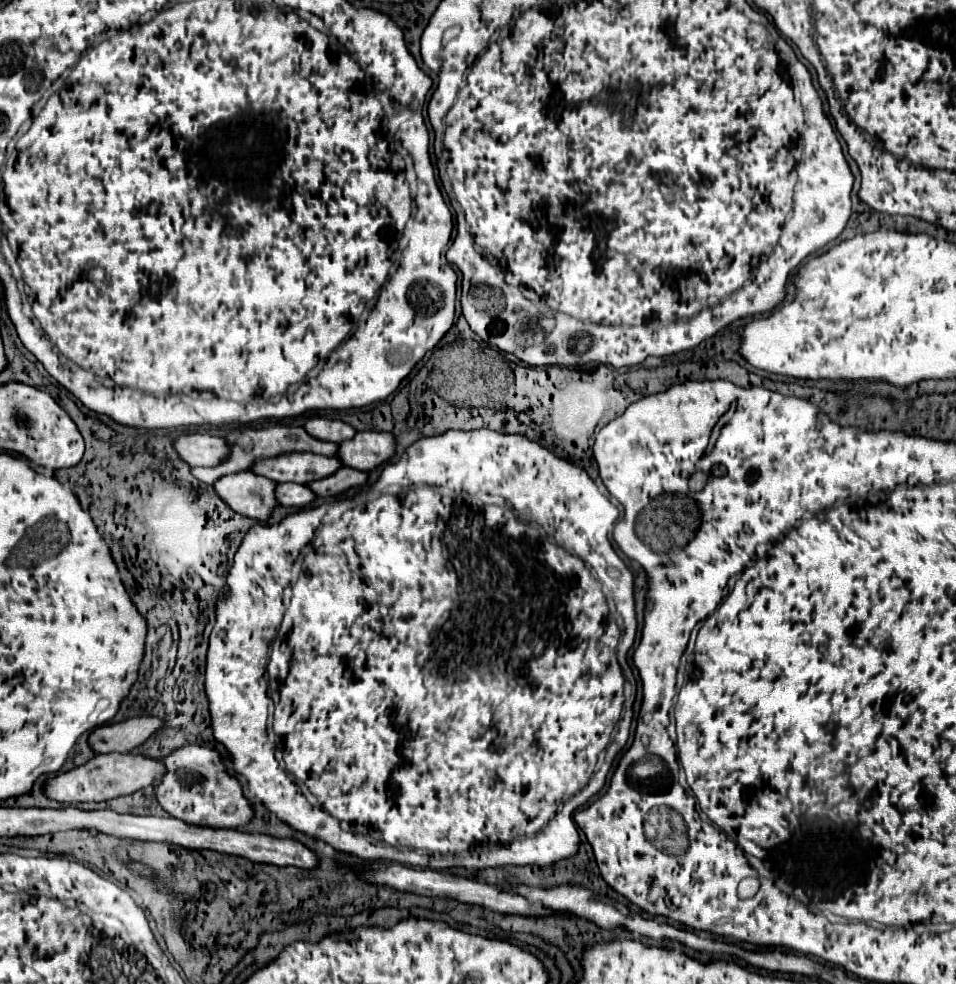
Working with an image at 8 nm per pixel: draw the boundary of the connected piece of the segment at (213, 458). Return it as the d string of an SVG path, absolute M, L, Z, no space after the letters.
M182 435L174 443L178 455L190 463L190 467L216 467L226 461L230 455L230 447L226 439L214 435Z

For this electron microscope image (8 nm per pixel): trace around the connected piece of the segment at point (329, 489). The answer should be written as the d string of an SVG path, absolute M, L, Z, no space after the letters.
M342 467L334 475L310 483L310 489L320 497L336 497L346 493L352 487L362 487L366 483L368 483L368 473L352 467Z

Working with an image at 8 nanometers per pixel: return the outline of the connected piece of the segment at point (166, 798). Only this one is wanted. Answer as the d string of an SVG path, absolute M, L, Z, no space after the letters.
M180 747L164 757L166 775L156 787L158 803L172 817L214 829L236 829L254 819L254 807L244 797L242 783L228 773L222 755L208 747Z

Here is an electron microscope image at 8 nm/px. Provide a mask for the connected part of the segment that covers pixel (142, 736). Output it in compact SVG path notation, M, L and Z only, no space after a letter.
M154 715L132 717L122 723L104 725L90 733L90 745L96 753L130 753L134 747L142 745L150 735L160 731L164 719Z

